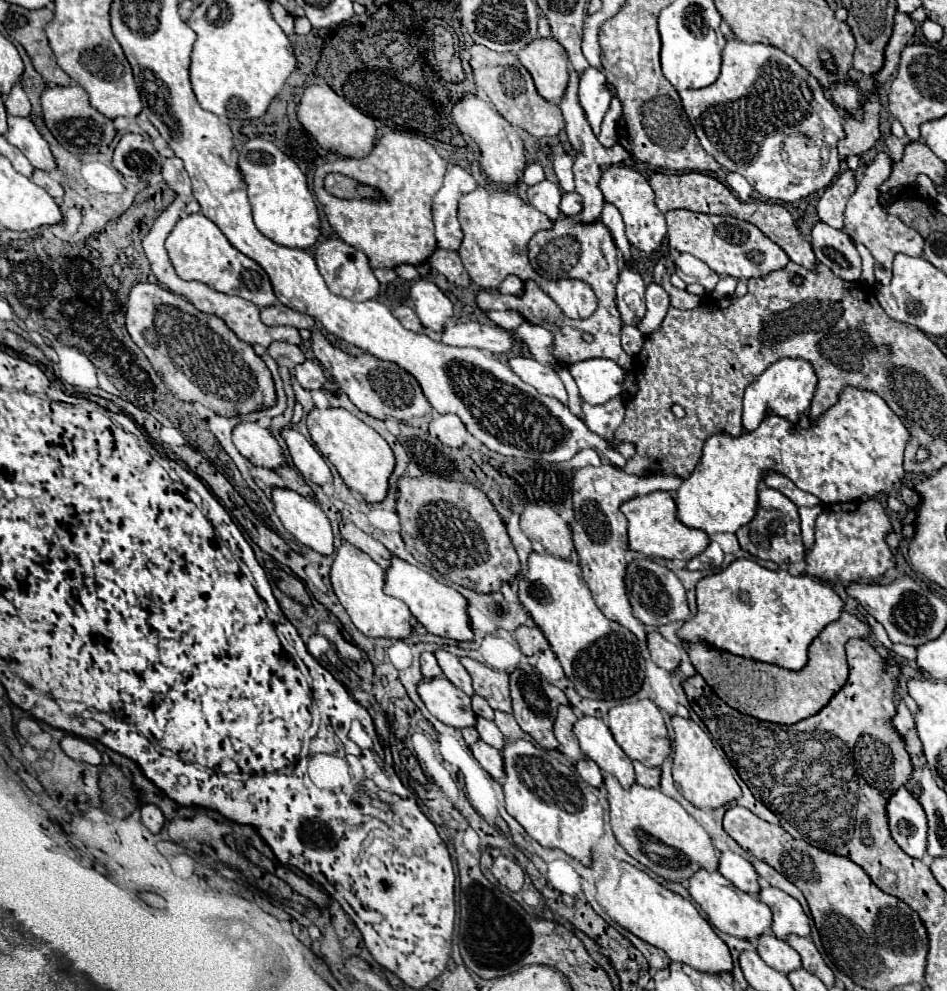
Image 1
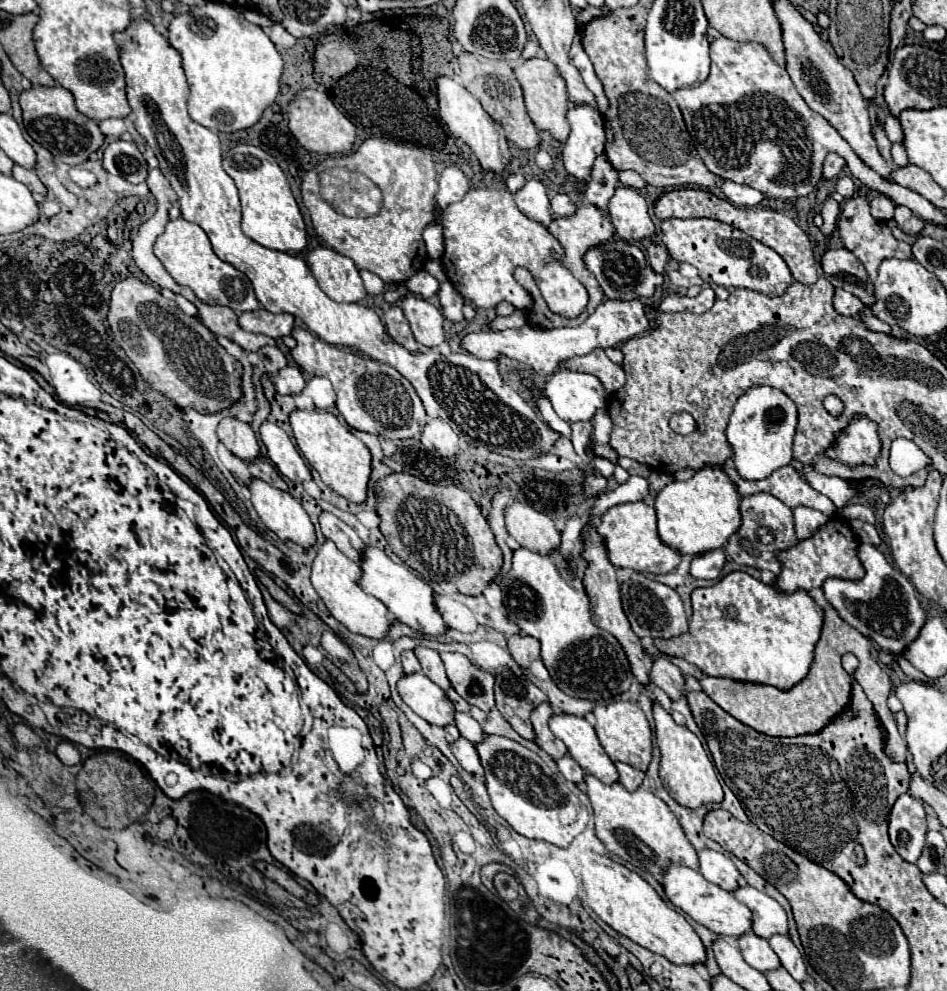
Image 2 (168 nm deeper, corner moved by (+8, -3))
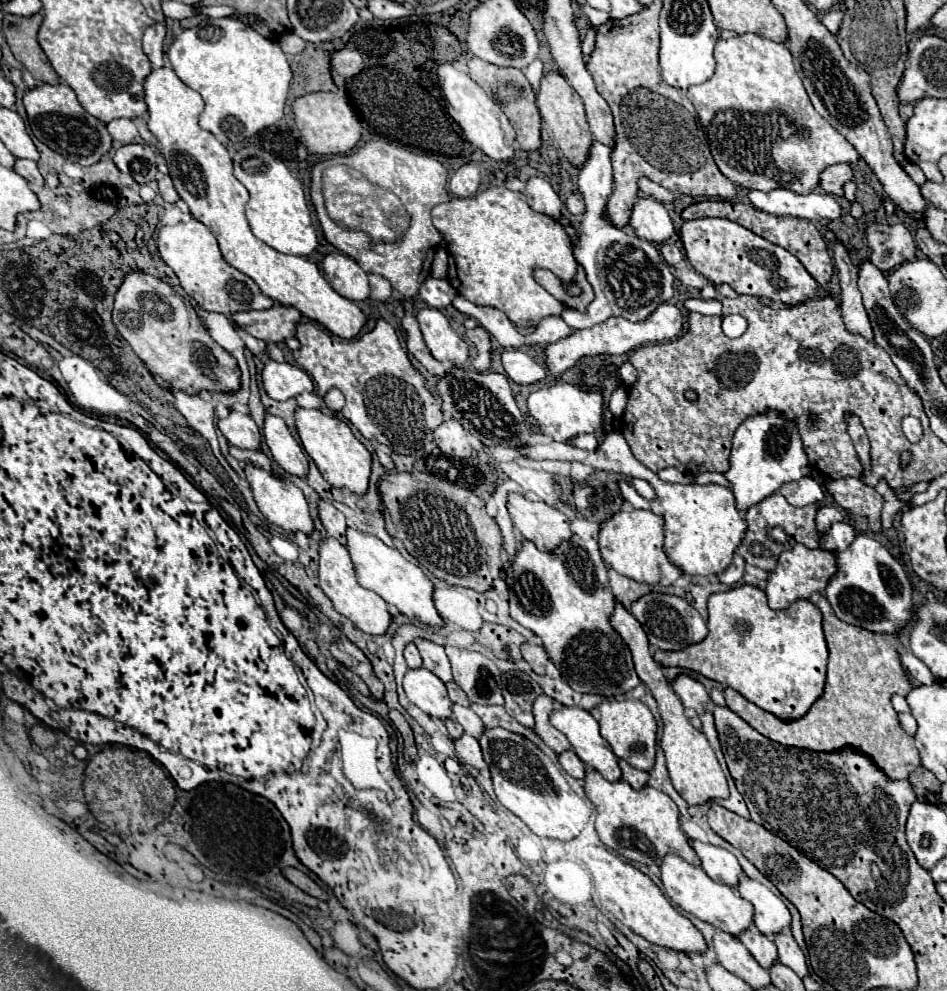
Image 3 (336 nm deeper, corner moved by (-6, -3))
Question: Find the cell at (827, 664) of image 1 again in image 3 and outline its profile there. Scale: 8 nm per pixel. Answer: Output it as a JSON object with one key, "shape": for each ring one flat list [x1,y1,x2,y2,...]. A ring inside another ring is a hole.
{"shape":[[820,598,816,606,824,614,824,634,830,658,824,692,810,706,810,710,796,720,780,720,778,716,772,716,772,712,764,712,756,704,748,702,732,688,724,690,726,706,742,720,746,720,754,730,780,744,824,752,832,752,844,744,850,744,856,750,868,754,890,778,908,778,908,774,920,766,920,754,916,752,914,738,908,736,904,728,900,728,898,712,890,702,894,694,908,694,912,690,912,684,904,674,900,656,896,652,898,640,890,634,874,634,842,622,824,598]]}

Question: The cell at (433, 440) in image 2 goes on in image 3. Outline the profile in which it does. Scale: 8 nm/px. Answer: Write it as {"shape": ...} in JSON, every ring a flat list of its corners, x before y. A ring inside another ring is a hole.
{"shape":[[446,420,434,430,436,446,452,458,470,458,470,434,456,420]]}

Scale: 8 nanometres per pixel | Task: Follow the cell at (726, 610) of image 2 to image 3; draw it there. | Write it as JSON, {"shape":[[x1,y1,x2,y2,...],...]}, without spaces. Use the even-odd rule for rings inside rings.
{"shape":[[742,584,712,594,708,612,708,636,702,642,690,644,680,652,658,650,654,658,664,666,688,668,722,682,782,720,806,714,826,682,828,648,820,608,802,598,786,610,772,610,762,588]]}

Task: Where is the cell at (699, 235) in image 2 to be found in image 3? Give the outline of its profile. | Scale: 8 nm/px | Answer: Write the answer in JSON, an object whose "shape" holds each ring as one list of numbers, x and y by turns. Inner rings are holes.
{"shape":[[698,218,682,224,680,238,690,264,714,284,728,284,738,294,788,302,796,306,818,294,818,284,800,268,800,260,788,250,756,236,744,226,726,218]]}

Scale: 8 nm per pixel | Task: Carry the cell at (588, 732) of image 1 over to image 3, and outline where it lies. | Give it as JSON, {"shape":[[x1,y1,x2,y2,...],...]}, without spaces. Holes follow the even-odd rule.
{"shape":[[564,706,552,712,550,722,570,740,572,750,586,766,598,770,608,782,622,780,618,758,610,750,608,740,600,734,600,724,590,712,576,706]]}

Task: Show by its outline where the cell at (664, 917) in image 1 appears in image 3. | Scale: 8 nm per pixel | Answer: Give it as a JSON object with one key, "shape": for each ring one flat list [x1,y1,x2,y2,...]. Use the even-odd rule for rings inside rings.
{"shape":[[600,848,600,854,594,854,594,856,596,858,592,858,588,866,592,872,592,880,594,880,600,904,616,920,620,920,624,926,628,926,632,932,646,938,648,942,676,950,676,952,702,954,708,950,702,932,670,904,669,899,662,894,663,891,646,874,642,874,638,868,624,862,616,854,608,852,606,848]]}

